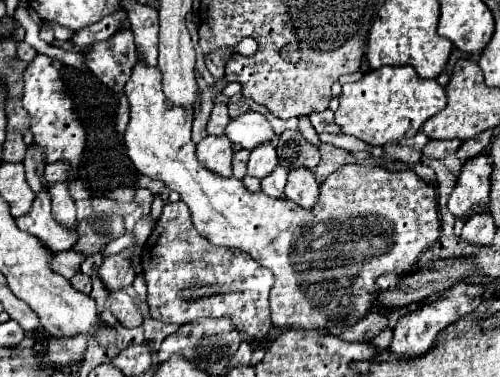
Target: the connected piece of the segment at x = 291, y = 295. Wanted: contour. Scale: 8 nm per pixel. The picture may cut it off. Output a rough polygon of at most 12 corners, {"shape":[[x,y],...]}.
{"shape":[[158,68],[128,156],[274,272],[280,328],[354,326],[440,236],[434,184],[348,164],[314,208],[208,172]]}

